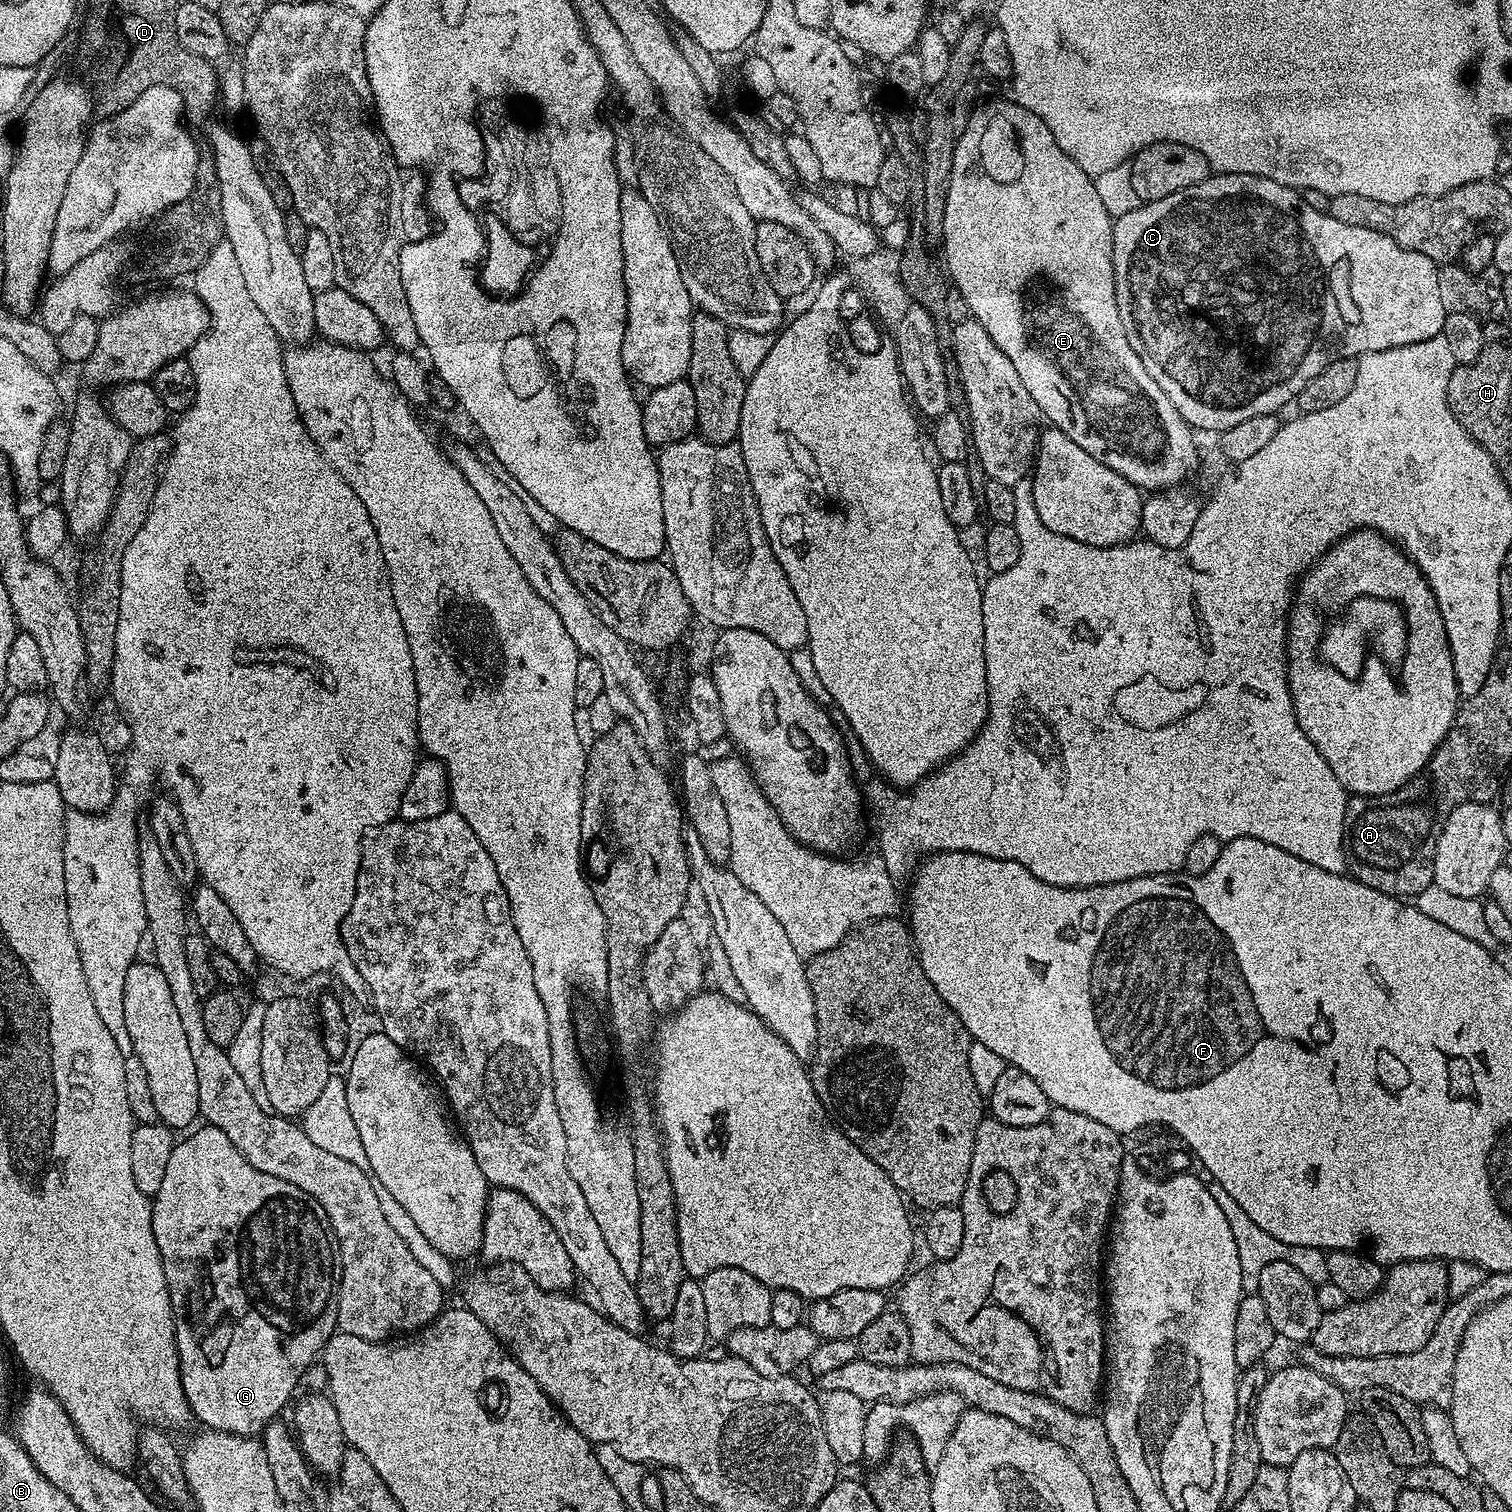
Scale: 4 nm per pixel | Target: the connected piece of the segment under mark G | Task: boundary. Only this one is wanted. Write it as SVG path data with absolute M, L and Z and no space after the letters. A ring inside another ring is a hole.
M211 1126L203 1127L189 1131L185 1140L177 1139L173 1143L170 1163L166 1165L166 1178L158 1189L158 1194L151 1197L154 1242L158 1242L158 1254L162 1258L162 1270L166 1274L166 1286L170 1290L182 1390L186 1394L186 1402L193 1417L197 1421L201 1420L204 1423L201 1425L213 1432L255 1437L263 1433L264 1427L271 1420L281 1415L280 1411L284 1407L289 1407L290 1401L297 1395L296 1387L299 1386L304 1371L315 1360L317 1363L318 1357L324 1351L324 1343L337 1331L338 1298L342 1282L340 1239L336 1237L336 1231L324 1207L314 1198L310 1198L306 1190L298 1190L298 1186L290 1186L290 1182L282 1182L282 1178L274 1178L274 1174L266 1174L262 1169L250 1166L238 1146L234 1146L234 1142L230 1142L230 1138L222 1134L222 1130Z

